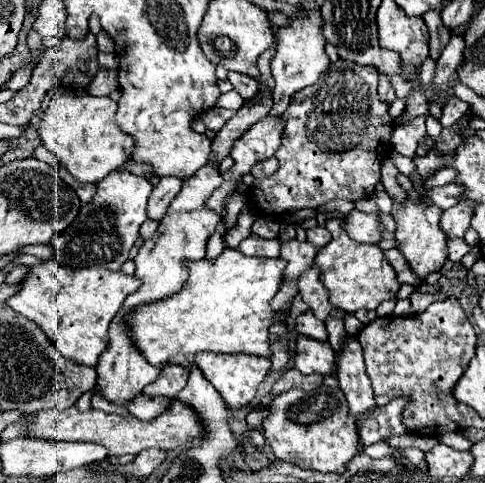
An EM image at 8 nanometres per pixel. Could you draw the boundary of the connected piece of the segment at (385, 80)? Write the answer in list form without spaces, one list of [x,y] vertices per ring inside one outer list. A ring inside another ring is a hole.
[[[380,72],[380,78],[378,78],[378,96],[382,96],[388,104],[392,104],[394,98],[396,98],[394,88],[390,84],[390,78],[386,74],[382,74],[382,72]]]

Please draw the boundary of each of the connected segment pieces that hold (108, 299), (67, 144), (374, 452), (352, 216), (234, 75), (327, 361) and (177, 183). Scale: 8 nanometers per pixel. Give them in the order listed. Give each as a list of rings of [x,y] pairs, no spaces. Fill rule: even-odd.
[[[48,260],[30,268],[22,290],[8,300],[8,306],[36,322],[64,358],[82,366],[96,366],[100,354],[108,346],[108,326],[114,314],[120,310],[126,296],[138,288],[140,280],[124,276],[122,272],[100,266],[60,268],[54,260]]]
[[[54,94],[38,126],[40,140],[58,156],[62,166],[66,166],[74,178],[96,184],[122,166],[132,156],[136,146],[136,140],[116,124],[116,108],[118,104],[108,96],[96,98],[90,94]]]
[[[378,442],[378,444],[372,444],[372,446],[366,446],[364,452],[372,458],[380,458],[380,456],[392,456],[392,448],[384,442]]]
[[[352,210],[344,218],[344,228],[350,234],[350,238],[356,240],[356,242],[378,244],[382,240],[380,222],[378,222],[376,214],[364,214],[364,212]]]
[[[228,72],[228,80],[232,82],[234,90],[244,98],[254,98],[256,92],[258,92],[258,82],[254,78],[248,78],[244,74],[238,74],[238,72]]]
[[[298,336],[296,342],[296,358],[294,358],[294,368],[298,368],[302,374],[336,374],[338,364],[336,364],[336,352],[330,348],[330,344],[324,342],[312,342],[312,338]]]
[[[164,176],[156,182],[150,198],[148,198],[148,218],[150,220],[162,220],[166,216],[166,210],[170,206],[170,202],[176,198],[176,194],[182,188],[182,180],[172,178],[172,176]]]

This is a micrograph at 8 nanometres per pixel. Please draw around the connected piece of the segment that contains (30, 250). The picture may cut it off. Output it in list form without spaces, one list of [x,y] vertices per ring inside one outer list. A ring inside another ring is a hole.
[[[36,244],[36,246],[22,246],[18,254],[34,254],[42,260],[48,260],[52,256],[52,246],[50,244]]]

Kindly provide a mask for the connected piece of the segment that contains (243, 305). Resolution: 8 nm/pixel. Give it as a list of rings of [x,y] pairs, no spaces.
[[[224,250],[216,262],[200,260],[192,262],[188,282],[184,284],[184,290],[176,294],[176,298],[168,298],[164,302],[140,306],[128,314],[126,322],[130,324],[132,338],[146,356],[146,360],[154,366],[164,366],[170,356],[176,352],[184,354],[198,354],[202,350],[210,352],[224,352],[224,354],[256,354],[256,356],[272,356],[272,342],[268,328],[278,320],[278,312],[272,310],[270,300],[278,294],[280,284],[284,282],[284,268],[286,262],[282,258],[258,258],[258,256],[246,256],[240,250]]]

